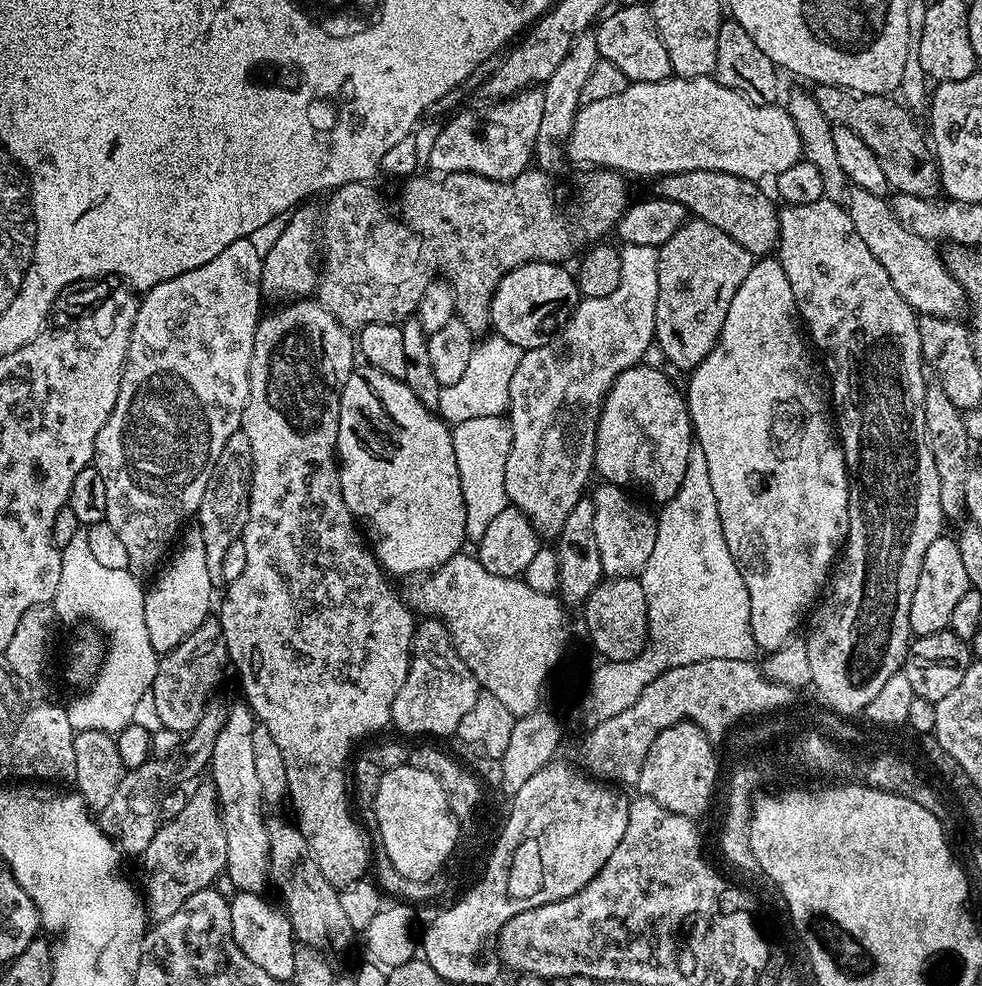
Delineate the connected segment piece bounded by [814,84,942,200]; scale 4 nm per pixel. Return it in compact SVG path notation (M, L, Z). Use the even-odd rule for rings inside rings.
M833 84L815 85L814 95L818 106L822 106L822 114L826 114L833 125L854 130L854 134L858 134L858 138L862 138L862 142L874 150L882 166L882 174L886 174L888 179L889 189L927 200L941 195L940 166L936 163L933 145L926 137L925 129L923 132L916 125L912 117L915 115L899 99L888 94L879 96L851 92L848 88L839 88Z

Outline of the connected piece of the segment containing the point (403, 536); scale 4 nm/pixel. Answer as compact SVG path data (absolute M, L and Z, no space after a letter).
M367 366L353 367L350 378L346 378L346 386L342 390L340 409L338 410L338 442L336 443L338 463L340 466L340 485L342 486L342 498L346 506L352 511L352 515L362 525L370 547L376 553L381 568L387 573L398 576L416 576L427 574L441 568L447 560L454 558L466 544L464 531L466 530L466 502L462 498L462 482L458 478L458 462L454 458L454 442L452 441L451 427L441 420L433 409L422 406L418 398L414 398L414 390L406 386L403 380L390 378L390 374L382 374L382 370Z

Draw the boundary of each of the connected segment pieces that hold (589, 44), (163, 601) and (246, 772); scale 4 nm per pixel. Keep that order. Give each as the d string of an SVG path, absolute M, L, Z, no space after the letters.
M587 30L574 38L574 42L570 46L566 58L562 58L558 70L554 70L554 74L550 74L550 78L544 81L542 85L542 91L544 93L544 97L542 98L542 126L538 126L535 155L535 159L538 161L541 169L553 170L552 168L559 166L560 159L565 159L566 152L562 145L567 141L570 130L574 126L576 112L582 107L582 86L586 86L586 78L590 78L590 73L593 72L594 66L600 59L596 33L595 31Z
M199 527L190 528L183 533L184 548L171 553L170 559L155 573L151 581L153 584L147 585L144 594L146 630L150 634L150 646L154 646L157 654L178 646L178 642L194 634L194 630L198 630L198 626L202 626L202 622L210 616L208 607L212 604L214 589L206 571L206 545L202 542Z
M247 702L239 703L229 707L226 722L214 741L210 780L216 785L222 830L226 830L226 880L233 884L233 889L263 893L264 887L269 887L272 866L268 820L264 816L266 801L258 783L252 746L258 721Z

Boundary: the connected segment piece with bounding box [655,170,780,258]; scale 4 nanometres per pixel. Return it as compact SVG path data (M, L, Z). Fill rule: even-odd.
M694 170L659 177L655 184L655 195L659 199L678 202L695 219L718 226L722 234L730 234L730 238L734 238L734 242L738 242L738 246L745 248L753 258L767 257L771 253L768 251L777 247L780 238L778 204L760 189L757 181L714 170Z

